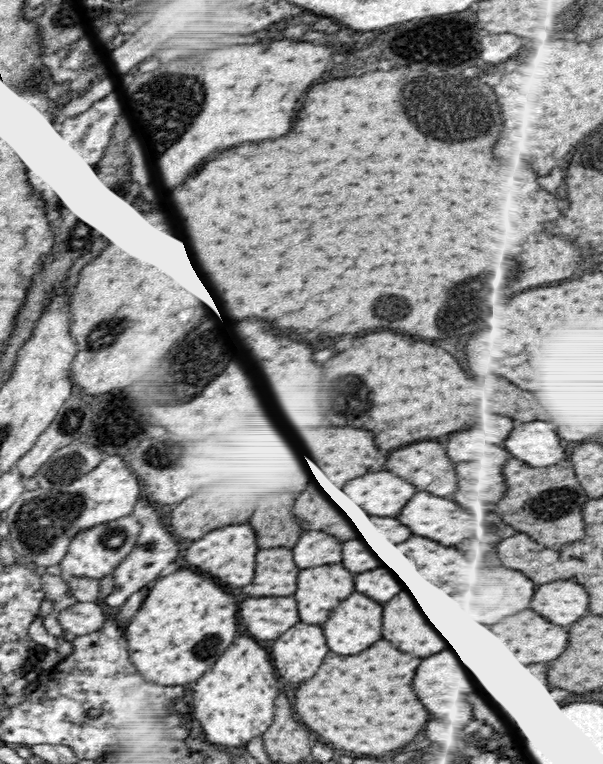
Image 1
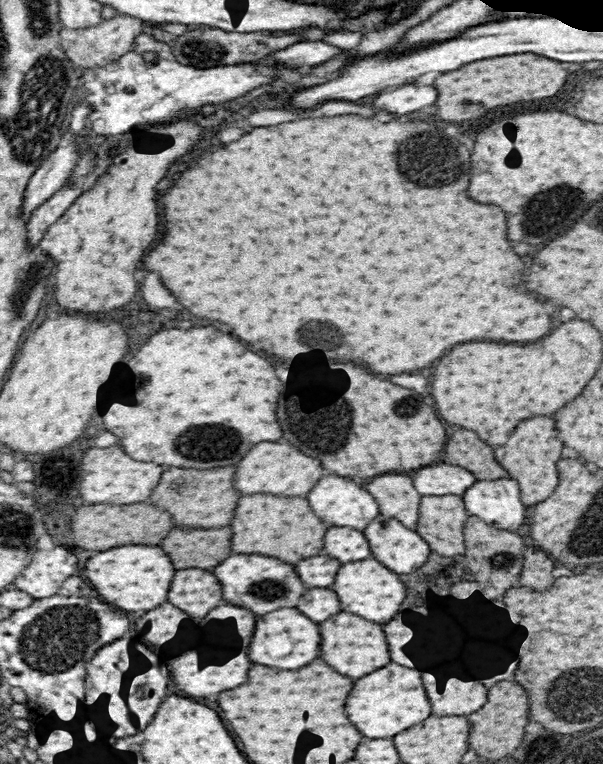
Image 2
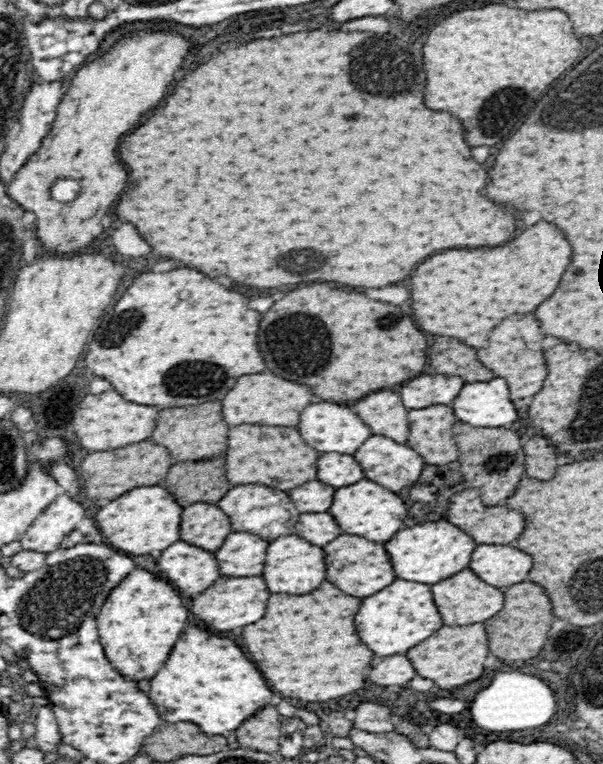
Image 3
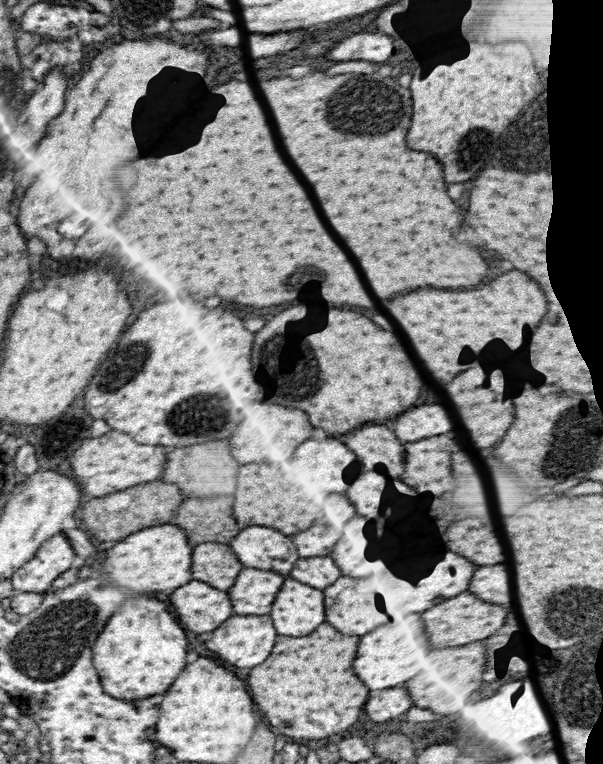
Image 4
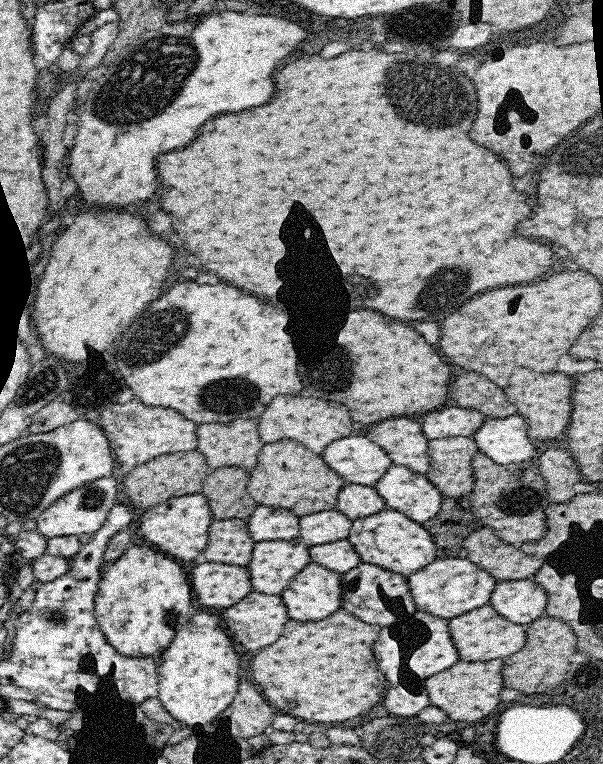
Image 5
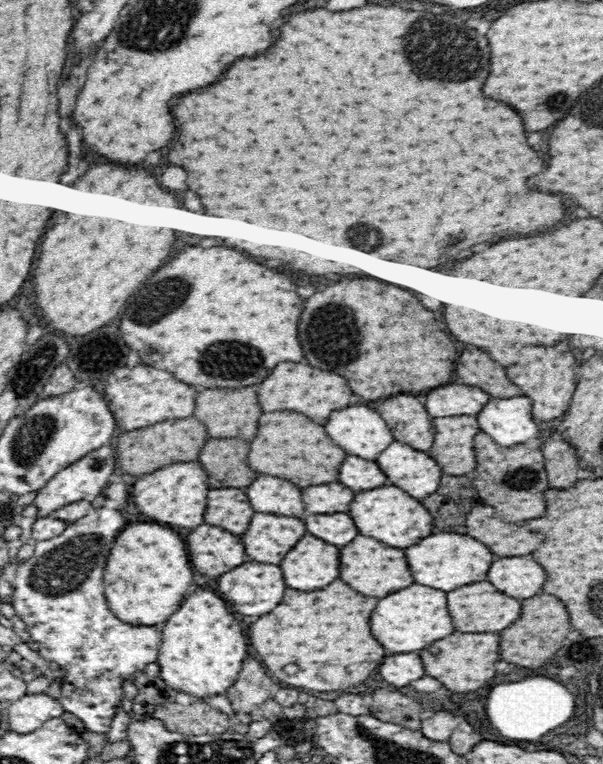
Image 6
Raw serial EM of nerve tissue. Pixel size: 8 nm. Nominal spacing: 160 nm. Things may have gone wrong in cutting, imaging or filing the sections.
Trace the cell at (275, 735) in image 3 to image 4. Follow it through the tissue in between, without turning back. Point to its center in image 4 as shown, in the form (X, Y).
(256, 761)

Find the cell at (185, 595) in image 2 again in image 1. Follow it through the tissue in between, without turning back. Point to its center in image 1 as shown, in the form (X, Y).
(276, 575)

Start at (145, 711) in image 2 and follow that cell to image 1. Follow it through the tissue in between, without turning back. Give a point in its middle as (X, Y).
(188, 622)

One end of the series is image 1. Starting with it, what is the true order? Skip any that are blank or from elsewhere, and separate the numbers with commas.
1, 5, 6, 4, 3, 2

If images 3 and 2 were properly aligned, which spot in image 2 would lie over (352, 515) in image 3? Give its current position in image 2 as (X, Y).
(359, 591)

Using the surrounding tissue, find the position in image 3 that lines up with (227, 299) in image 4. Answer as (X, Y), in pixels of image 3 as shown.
(243, 275)

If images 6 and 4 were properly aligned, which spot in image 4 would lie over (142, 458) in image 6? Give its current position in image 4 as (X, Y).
(123, 520)

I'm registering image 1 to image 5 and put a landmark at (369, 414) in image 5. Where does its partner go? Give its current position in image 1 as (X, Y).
(387, 443)

